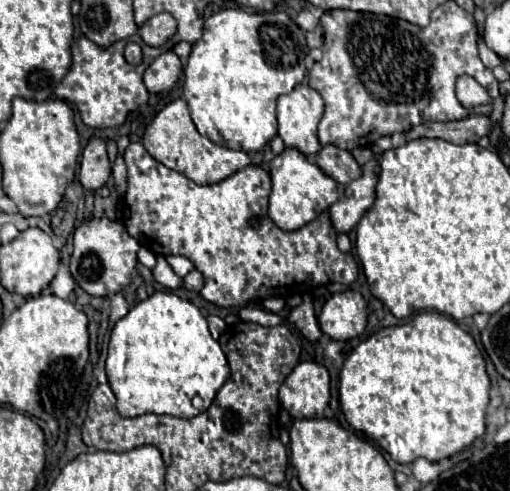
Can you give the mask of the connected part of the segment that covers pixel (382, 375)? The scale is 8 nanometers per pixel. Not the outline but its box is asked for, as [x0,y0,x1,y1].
[338,311,490,463]

